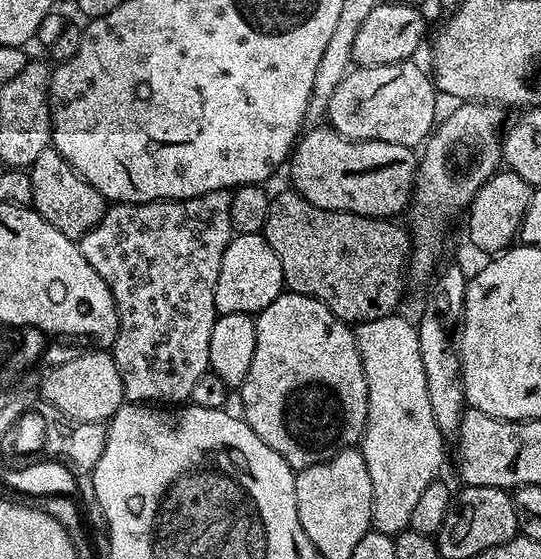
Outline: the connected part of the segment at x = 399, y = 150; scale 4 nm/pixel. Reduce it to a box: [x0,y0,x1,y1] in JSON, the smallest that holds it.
[287,123,418,219]

